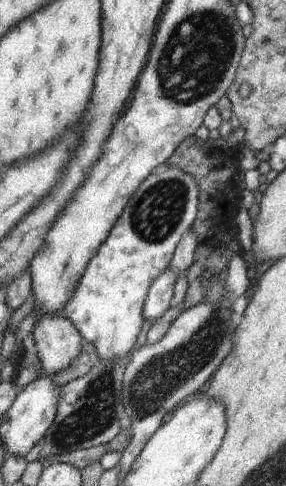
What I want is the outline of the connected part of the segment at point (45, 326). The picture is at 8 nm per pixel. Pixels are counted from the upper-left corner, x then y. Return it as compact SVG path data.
M44 314L36 319L32 337L37 358L48 376L66 371L80 355L83 337L68 318L58 314Z

